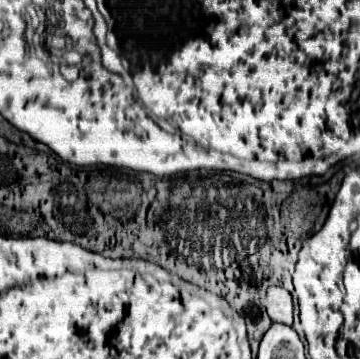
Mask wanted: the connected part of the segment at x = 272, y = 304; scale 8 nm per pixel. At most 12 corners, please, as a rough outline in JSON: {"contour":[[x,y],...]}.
{"contour":[[285,288],[267,290],[267,314],[273,322],[293,324],[293,302]]}

